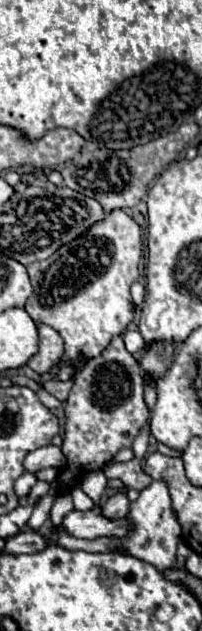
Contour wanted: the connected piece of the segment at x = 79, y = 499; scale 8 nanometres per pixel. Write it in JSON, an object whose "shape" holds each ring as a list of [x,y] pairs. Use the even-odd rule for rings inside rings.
{"shape":[[[78,483],[70,489],[70,493],[72,493],[72,499],[74,499],[74,507],[76,507],[78,511],[88,511],[88,509],[94,507],[92,499],[82,491],[82,487],[80,487]]]}

